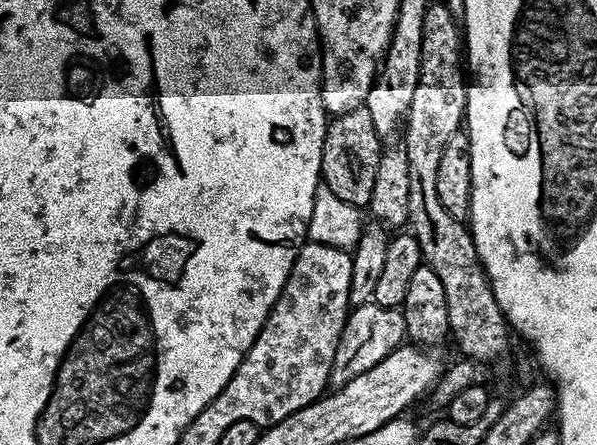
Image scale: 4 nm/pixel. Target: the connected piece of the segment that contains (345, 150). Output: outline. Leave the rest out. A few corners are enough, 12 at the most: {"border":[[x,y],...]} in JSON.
{"border":[[365,105],[331,117],[321,181],[369,207],[383,139]]}

